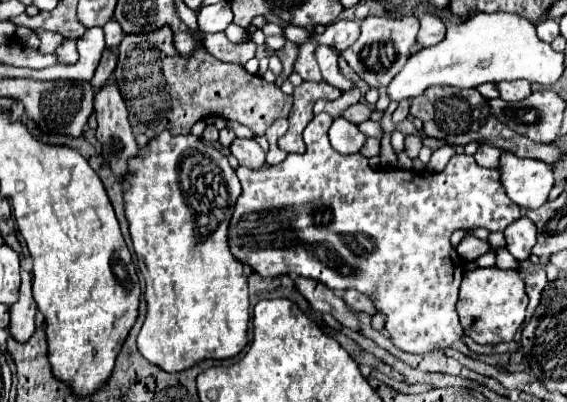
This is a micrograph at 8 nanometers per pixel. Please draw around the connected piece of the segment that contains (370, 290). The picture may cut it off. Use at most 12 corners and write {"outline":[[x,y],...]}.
{"outline":[[337,153],[259,171],[231,253],[365,293],[407,353],[463,337],[455,229],[521,217],[499,171]]}

